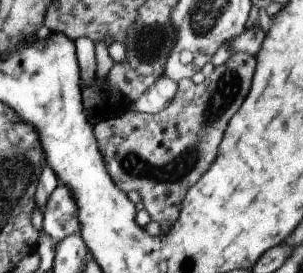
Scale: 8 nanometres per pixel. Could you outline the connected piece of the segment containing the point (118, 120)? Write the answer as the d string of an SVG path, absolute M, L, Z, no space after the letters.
M233 53L223 65L214 67L213 72L205 77L203 83L196 84L192 78L180 79L173 101L159 113L149 115L133 110L119 117L99 120L93 125L99 153L105 161L105 169L109 177L123 193L127 194L129 191L139 193L150 218L161 225L160 233L169 233L169 229L179 217L185 193L199 181L215 161L228 123L239 111L241 103L249 93L255 67L257 65L253 55Z

